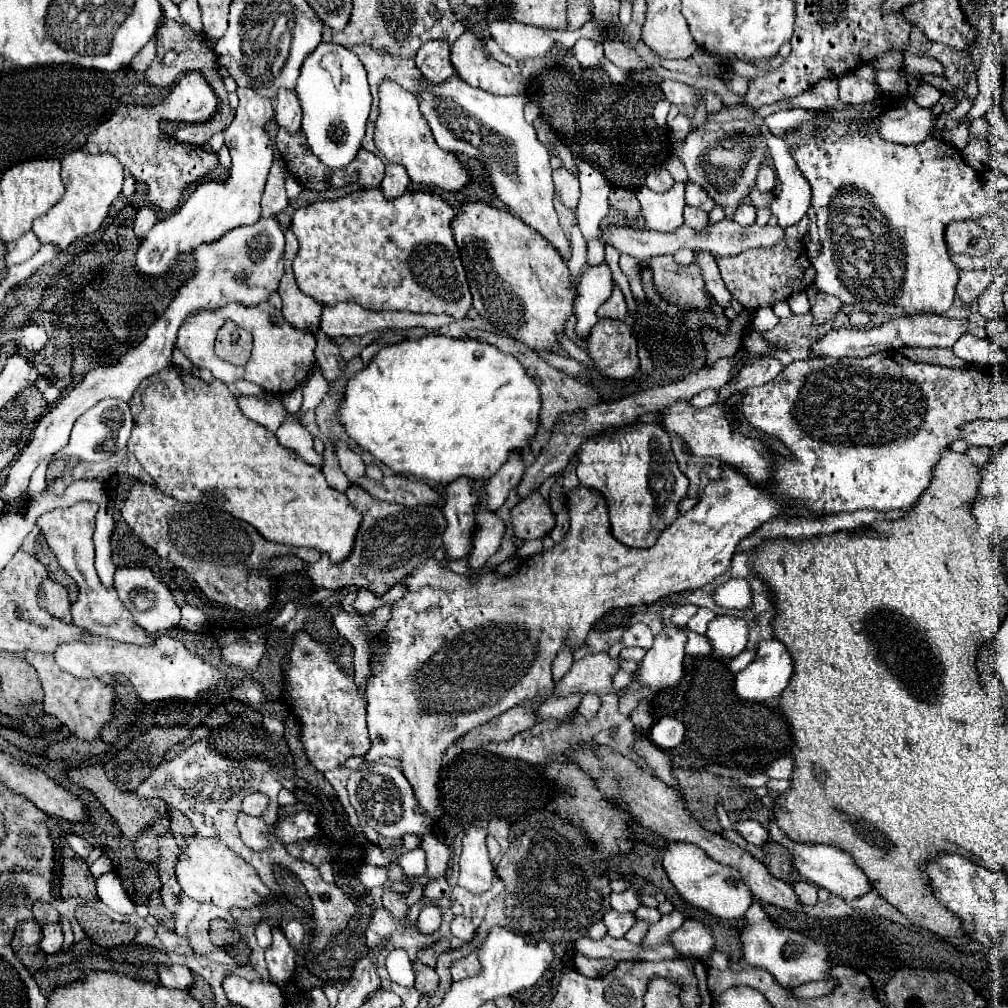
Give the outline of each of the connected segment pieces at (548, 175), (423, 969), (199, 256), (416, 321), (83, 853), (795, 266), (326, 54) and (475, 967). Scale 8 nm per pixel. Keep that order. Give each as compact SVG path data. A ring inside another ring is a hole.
M458 76L444 84L430 84L420 94L420 110L428 120L440 148L448 152L464 152L478 158L490 172L498 198L530 228L548 238L568 260L568 238L558 224L554 210L554 182L550 168L550 152L538 142L534 126L524 120L524 94L494 96L480 88L464 84Z
M416 960L414 972L416 972L416 990L420 990L422 994L432 994L438 988L438 974L434 968Z
M260 218L252 226L240 226L236 230L230 230L224 234L224 238L212 242L212 244L202 244L200 248L194 250L194 260L196 260L196 272L182 288L174 294L172 304L168 310L148 328L146 338L130 350L120 364L106 366L106 368L94 368L86 374L86 378L60 402L56 404L54 410L50 410L46 416L42 416L34 428L34 438L32 442L24 448L20 454L20 460L16 460L10 468L6 486L2 488L4 500L6 500L6 510L4 512L14 512L14 506L20 502L22 496L28 498L28 482L36 466L62 450L68 440L70 440L70 430L76 422L78 416L82 416L88 408L92 408L96 402L104 398L116 398L130 402L132 394L140 386L144 378L150 378L152 374L158 374L160 370L172 366L172 350L176 344L176 332L184 324L186 316L200 310L200 308L222 308L228 302L240 302L246 306L266 302L272 292L278 290L278 282L284 276L284 234L276 218Z
M340 302L336 306L326 306L322 312L322 332L330 338L338 338L338 336L362 336L366 332L374 332L374 330L386 330L386 328L394 328L394 330L408 330L408 328L428 328L428 330L436 330L444 324L450 324L454 318L450 316L430 316L430 314L412 314L412 312L372 312L372 310L364 310L362 306L356 306L354 302Z
M68 834L66 836L66 840L68 840L68 844L72 846L72 850L80 856L80 858L88 858L90 856L90 852L92 852L92 846L82 838L82 836L76 836L76 834Z
M802 218L798 226L786 228L782 242L770 248L754 248L738 256L716 258L726 288L733 291L733 297L744 309L758 310L764 306L774 306L780 300L788 300L794 292L804 292L814 282L816 270L808 260L806 248L802 244L806 232L808 232L808 218Z
M320 44L302 64L294 88L302 108L302 132L314 156L328 168L348 166L362 148L372 96L360 58L344 46Z
M472 952L468 958L462 958L462 960L454 962L454 966L452 966L454 982L456 980L464 980L468 976L476 976L478 972L480 972L480 960L478 960L476 952Z

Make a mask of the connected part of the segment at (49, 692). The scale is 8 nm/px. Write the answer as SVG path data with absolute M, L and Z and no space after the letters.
M26 654L28 662L40 672L40 682L44 686L44 710L52 716L56 716L74 736L80 740L96 740L100 738L100 732L104 724L108 724L114 716L116 706L116 692L112 686L104 684L100 678L76 678L64 670L60 670L54 662L52 654Z

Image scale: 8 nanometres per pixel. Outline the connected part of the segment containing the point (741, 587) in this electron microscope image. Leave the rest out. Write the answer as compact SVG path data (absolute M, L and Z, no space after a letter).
M730 578L714 590L714 602L726 610L750 610L752 588L746 578Z

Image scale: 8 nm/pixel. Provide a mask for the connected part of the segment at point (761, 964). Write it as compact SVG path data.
M758 900L748 908L746 920L748 920L748 926L742 930L740 938L742 938L744 960L750 966L768 970L782 986L798 986L812 980L828 978L828 970L832 968L830 952L820 942L808 940L804 934L798 934L798 932L776 928L768 920L766 912L762 912L762 906Z

